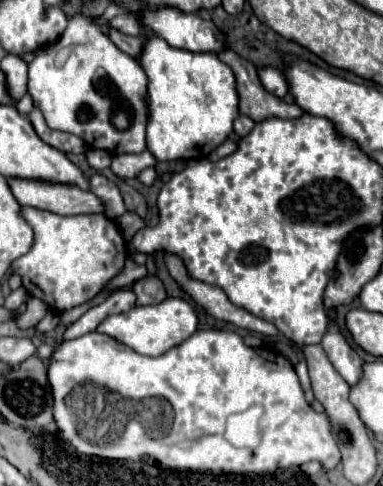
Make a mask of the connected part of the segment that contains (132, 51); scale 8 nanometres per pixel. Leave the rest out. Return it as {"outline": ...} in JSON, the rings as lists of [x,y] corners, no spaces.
{"outline":[[[108,30],[108,38],[128,56],[132,58],[140,58],[142,54],[142,38],[130,38],[130,36],[124,36],[124,34],[114,34],[114,30]]]}

